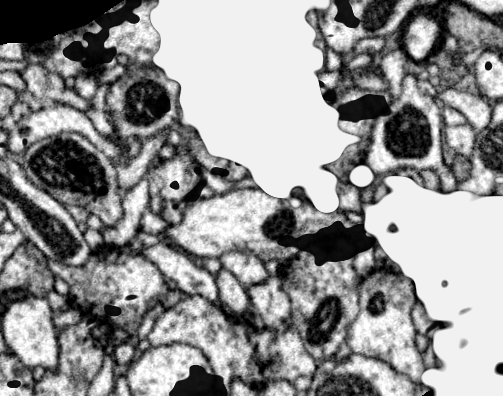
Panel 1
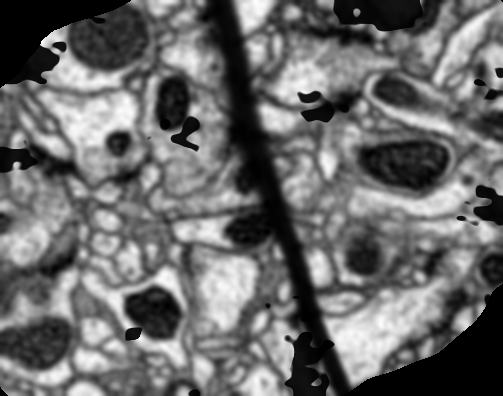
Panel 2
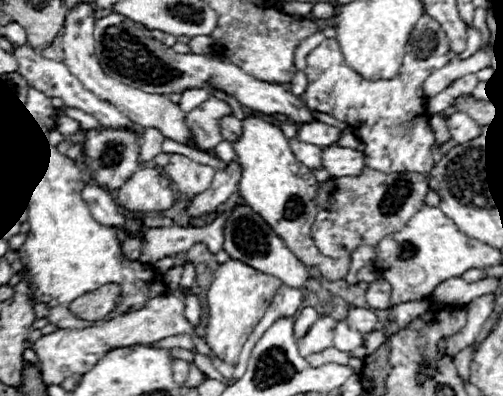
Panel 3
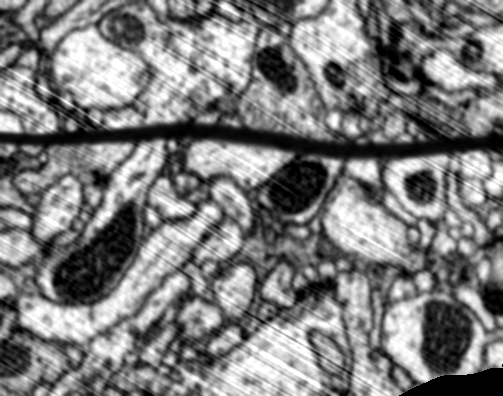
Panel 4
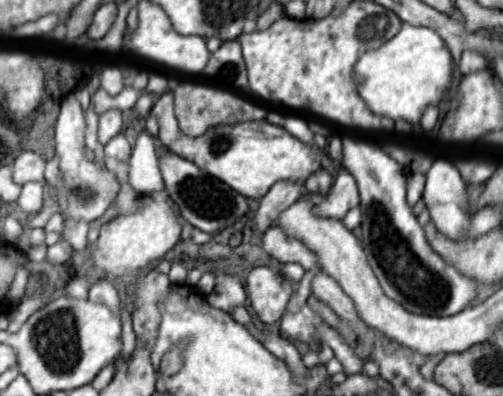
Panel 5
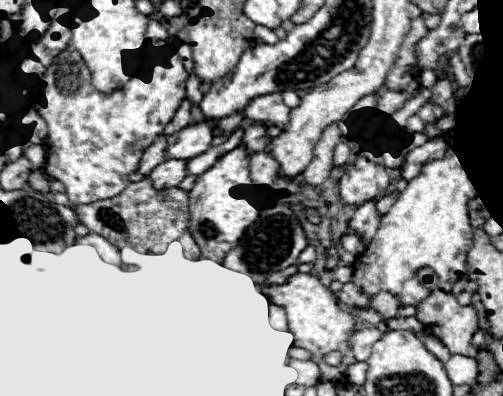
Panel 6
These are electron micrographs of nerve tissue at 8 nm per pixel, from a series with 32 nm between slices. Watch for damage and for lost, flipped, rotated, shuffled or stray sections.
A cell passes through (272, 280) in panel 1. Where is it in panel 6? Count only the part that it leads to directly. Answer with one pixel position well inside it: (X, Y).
(165, 177)

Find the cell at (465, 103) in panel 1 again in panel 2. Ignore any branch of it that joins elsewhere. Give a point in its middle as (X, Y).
(88, 360)

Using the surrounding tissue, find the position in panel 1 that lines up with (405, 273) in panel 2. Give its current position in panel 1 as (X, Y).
(120, 68)

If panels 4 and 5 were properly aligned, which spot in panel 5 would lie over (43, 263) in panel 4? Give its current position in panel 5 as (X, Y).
(461, 276)

